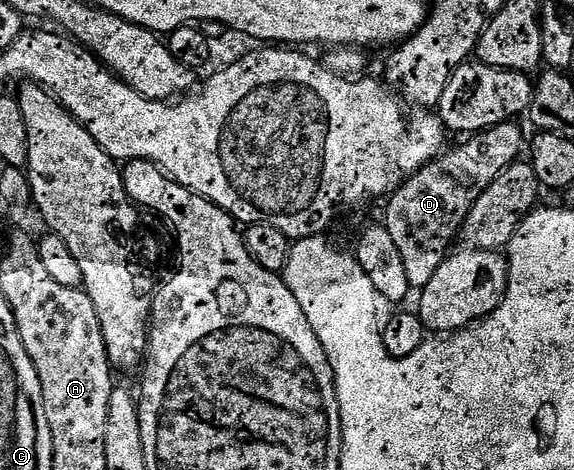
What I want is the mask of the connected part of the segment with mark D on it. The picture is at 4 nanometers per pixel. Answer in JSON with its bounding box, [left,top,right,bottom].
[384,121,523,291]

